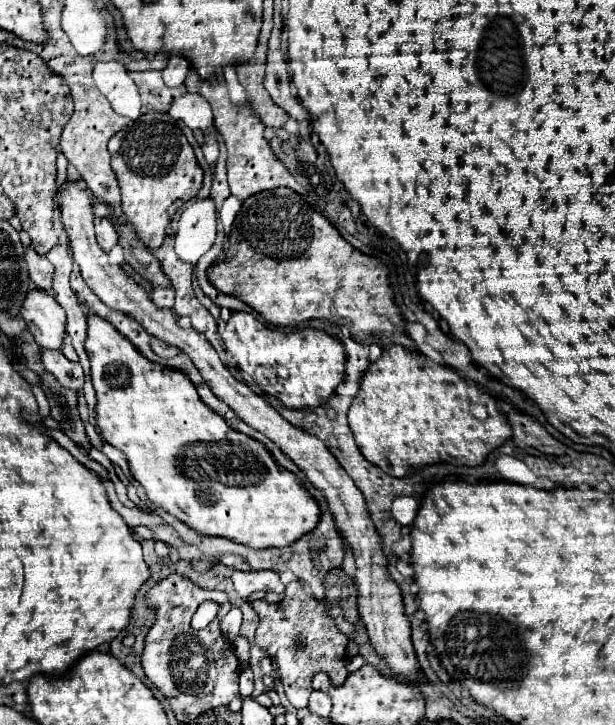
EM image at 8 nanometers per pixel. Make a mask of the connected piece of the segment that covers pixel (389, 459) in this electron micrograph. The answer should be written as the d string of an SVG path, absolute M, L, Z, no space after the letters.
M401 345L385 347L381 359L371 363L365 371L359 393L349 407L349 425L355 429L355 441L363 457L395 477L403 477L411 467L421 467L437 461L469 467L481 465L493 449L501 447L511 437L507 415L499 409L491 395L467 383L453 367L439 365L423 353L409 351Z

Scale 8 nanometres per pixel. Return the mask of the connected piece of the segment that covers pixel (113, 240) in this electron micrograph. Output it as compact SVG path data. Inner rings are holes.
M95 219L95 233L97 233L97 243L105 253L109 253L119 241L119 235L109 219Z

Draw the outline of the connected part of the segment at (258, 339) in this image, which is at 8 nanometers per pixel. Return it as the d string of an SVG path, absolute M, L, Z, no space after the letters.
M231 313L227 327L223 331L223 343L237 361L237 369L247 373L263 391L279 399L289 409L317 407L323 405L343 381L345 375L345 349L343 345L317 329L299 329L299 331L275 331L265 327L251 313Z

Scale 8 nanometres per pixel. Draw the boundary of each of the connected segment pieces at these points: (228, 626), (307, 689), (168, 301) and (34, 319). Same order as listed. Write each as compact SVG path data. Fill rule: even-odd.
M233 607L223 619L221 619L221 631L223 635L231 641L233 637L239 635L239 627L241 627L241 609Z
M289 583L283 601L269 605L263 599L251 603L251 607L259 613L259 627L255 631L255 645L269 653L273 667L277 667L277 675L283 683L285 695L295 707L305 707L311 695L311 675L317 671L325 671L333 683L341 683L347 677L345 669L345 647L347 635L343 635L325 605L319 603L313 595L305 591L299 583Z
M155 287L153 293L151 293L151 301L161 309L171 309L173 307L173 299L175 299L175 291L171 287Z
M33 287L21 305L21 317L39 347L61 349L65 331L65 311L49 291Z

